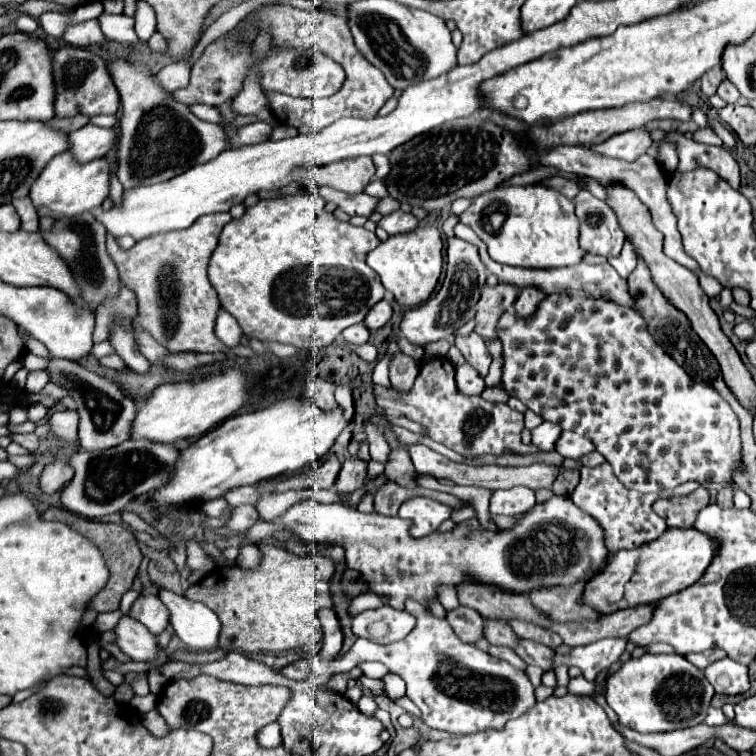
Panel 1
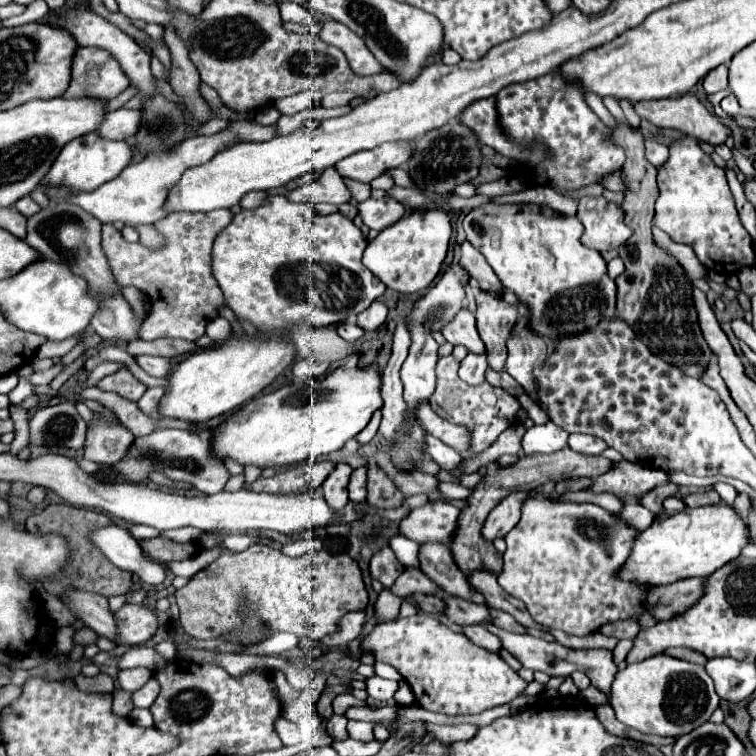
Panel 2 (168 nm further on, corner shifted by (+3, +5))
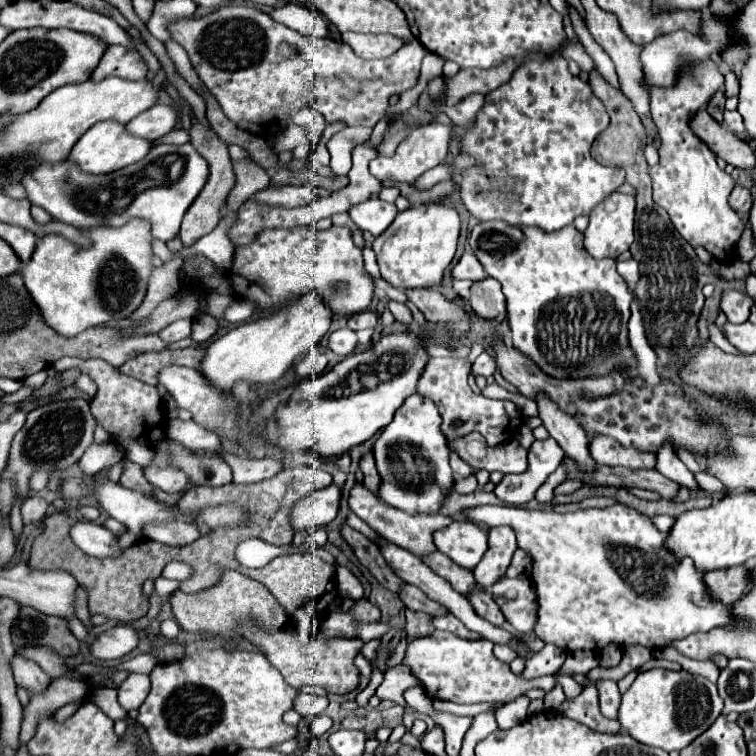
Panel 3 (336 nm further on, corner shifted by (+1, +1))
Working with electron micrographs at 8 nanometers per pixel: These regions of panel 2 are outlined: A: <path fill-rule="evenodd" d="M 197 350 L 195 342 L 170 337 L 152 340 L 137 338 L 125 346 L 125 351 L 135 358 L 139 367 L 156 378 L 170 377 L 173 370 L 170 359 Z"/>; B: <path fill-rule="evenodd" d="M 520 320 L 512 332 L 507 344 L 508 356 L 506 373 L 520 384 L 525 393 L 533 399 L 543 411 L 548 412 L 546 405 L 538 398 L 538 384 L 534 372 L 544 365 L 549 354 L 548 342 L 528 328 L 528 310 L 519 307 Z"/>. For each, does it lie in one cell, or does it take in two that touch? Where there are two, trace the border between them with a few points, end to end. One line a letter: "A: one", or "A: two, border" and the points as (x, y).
A: two, border (135, 358), (140, 354), (149, 354), (166, 356), (169, 359)
B: one

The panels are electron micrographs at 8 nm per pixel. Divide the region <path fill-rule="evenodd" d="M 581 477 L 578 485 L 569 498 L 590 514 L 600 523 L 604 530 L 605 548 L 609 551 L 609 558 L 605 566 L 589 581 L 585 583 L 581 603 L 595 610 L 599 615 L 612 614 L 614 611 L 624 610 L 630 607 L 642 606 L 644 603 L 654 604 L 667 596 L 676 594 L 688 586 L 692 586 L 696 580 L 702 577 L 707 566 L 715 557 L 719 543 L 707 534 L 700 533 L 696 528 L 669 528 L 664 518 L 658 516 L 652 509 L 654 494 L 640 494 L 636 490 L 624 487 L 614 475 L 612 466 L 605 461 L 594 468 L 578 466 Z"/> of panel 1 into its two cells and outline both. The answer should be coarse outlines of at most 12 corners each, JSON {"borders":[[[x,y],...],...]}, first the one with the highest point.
{"borders":[[[608,461],[578,466],[569,498],[600,523],[609,553],[669,530],[654,494],[624,487]],[[669,528],[609,553],[581,603],[599,615],[692,586],[719,543]]]}

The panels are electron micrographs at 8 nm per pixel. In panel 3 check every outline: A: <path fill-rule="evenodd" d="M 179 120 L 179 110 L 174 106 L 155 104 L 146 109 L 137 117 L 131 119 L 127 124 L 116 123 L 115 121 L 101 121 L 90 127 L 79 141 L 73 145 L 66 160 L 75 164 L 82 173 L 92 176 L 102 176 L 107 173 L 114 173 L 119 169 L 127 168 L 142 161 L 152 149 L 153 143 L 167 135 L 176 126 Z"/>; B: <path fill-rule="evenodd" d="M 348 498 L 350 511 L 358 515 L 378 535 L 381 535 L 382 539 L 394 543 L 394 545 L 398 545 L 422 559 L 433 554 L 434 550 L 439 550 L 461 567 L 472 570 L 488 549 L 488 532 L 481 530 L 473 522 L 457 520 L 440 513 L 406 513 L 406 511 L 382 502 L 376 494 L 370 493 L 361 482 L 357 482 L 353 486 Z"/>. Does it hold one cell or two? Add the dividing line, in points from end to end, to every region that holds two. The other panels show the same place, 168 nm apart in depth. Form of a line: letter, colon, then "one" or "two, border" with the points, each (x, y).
A: two, border (124, 124), (124, 128), (131, 135), (146, 138), (152, 143)
B: two, border (454, 519), (448, 524), (437, 528), (431, 534), (436, 549)

